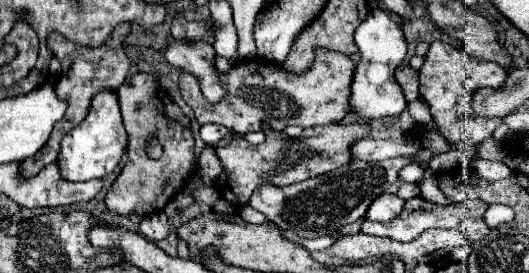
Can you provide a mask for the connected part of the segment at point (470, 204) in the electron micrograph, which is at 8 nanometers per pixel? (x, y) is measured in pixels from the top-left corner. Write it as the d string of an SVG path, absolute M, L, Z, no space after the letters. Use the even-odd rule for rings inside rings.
M412 197L406 201L402 213L388 221L388 223L374 223L364 219L362 221L362 233L366 235L380 235L380 237L390 237L396 241L412 241L420 237L426 229L456 229L466 233L470 241L480 241L480 237L490 233L490 227L484 223L484 211L486 203L484 201L464 201L464 203L452 203L452 205L436 205L432 201L426 201L422 197Z

